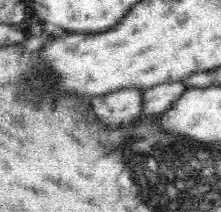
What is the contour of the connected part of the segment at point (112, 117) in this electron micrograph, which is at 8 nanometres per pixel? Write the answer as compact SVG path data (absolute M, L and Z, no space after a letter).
M121 88L96 96L91 101L96 105L96 111L100 111L98 118L108 124L132 123L132 119L138 119L142 113L144 88Z

